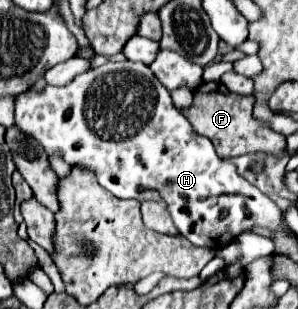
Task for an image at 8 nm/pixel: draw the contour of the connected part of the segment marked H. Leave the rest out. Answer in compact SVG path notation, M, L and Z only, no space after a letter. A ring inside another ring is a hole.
M106 62L104 66L98 66L98 68L92 68L84 74L80 74L78 78L74 78L70 84L66 86L46 86L46 90L42 94L34 92L34 90L28 90L24 94L20 94L16 98L16 126L20 126L22 132L34 136L46 150L46 154L62 154L62 158L70 164L70 166L84 166L88 170L92 170L98 178L98 182L108 190L112 192L114 196L118 198L134 198L138 202L144 202L144 200L164 200L168 204L168 212L174 220L174 226L180 230L180 234L184 234L192 244L196 246L206 246L206 248L224 248L226 242L230 244L236 236L240 236L244 230L248 228L256 228L256 226L264 226L264 228L270 228L270 230L280 230L280 210L278 206L268 198L264 196L256 186L252 186L250 182L246 182L238 172L236 172L236 166L230 162L230 160L222 160L218 158L212 142L208 138L202 138L200 134L194 132L194 128L190 126L190 122L186 120L184 114L180 114L170 98L170 92L164 90L164 86L160 86L160 82L156 82L156 76L152 74L152 70L142 64L142 62Z

